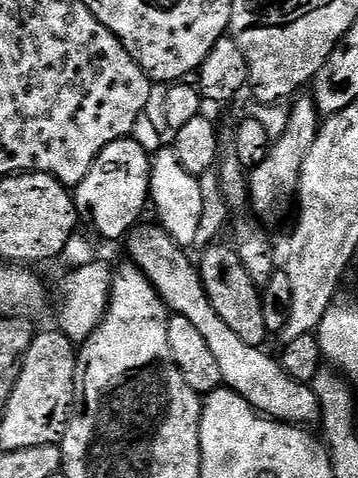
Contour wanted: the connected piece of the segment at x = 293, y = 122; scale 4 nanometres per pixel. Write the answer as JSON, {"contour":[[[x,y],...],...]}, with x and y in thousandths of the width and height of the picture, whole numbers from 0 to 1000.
{"contour":[[[835,199],[804,228],[804,264],[796,266],[793,280],[757,299],[749,331],[726,339],[726,347],[696,354],[693,360],[698,372],[696,433],[709,435],[707,450],[723,462],[746,460],[754,469],[771,467],[785,456],[788,441],[807,427],[813,433],[832,400],[832,377],[844,370],[844,341],[849,331],[860,331],[860,314],[872,314],[872,297],[883,297],[894,266],[894,236],[877,220],[874,199]]]}

